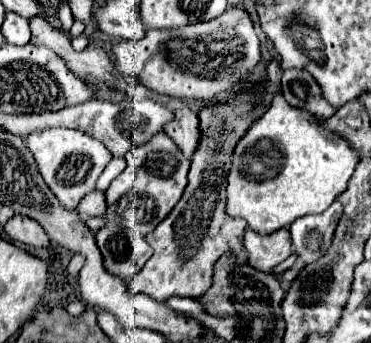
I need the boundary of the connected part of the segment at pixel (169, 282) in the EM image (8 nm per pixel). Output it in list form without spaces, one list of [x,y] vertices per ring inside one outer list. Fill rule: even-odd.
[[[272,59],[266,67],[262,87],[238,93],[220,105],[208,105],[198,111],[200,141],[192,155],[188,185],[172,213],[146,235],[154,255],[144,269],[128,281],[130,293],[144,293],[156,301],[166,301],[170,297],[200,297],[210,289],[214,263],[236,245],[236,237],[244,237],[246,229],[244,219],[226,215],[226,177],[232,167],[232,149],[240,137],[246,135],[248,127],[268,111],[274,95],[282,93],[280,77],[280,63]]]

